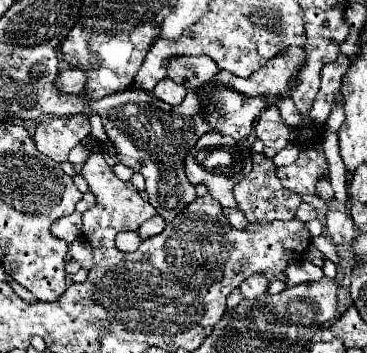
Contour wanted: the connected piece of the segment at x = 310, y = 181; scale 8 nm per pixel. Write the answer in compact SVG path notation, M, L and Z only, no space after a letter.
M321 146L307 148L299 154L299 158L289 164L277 168L277 178L285 184L285 188L297 192L299 196L315 194L315 182L319 176L327 174L327 162Z

